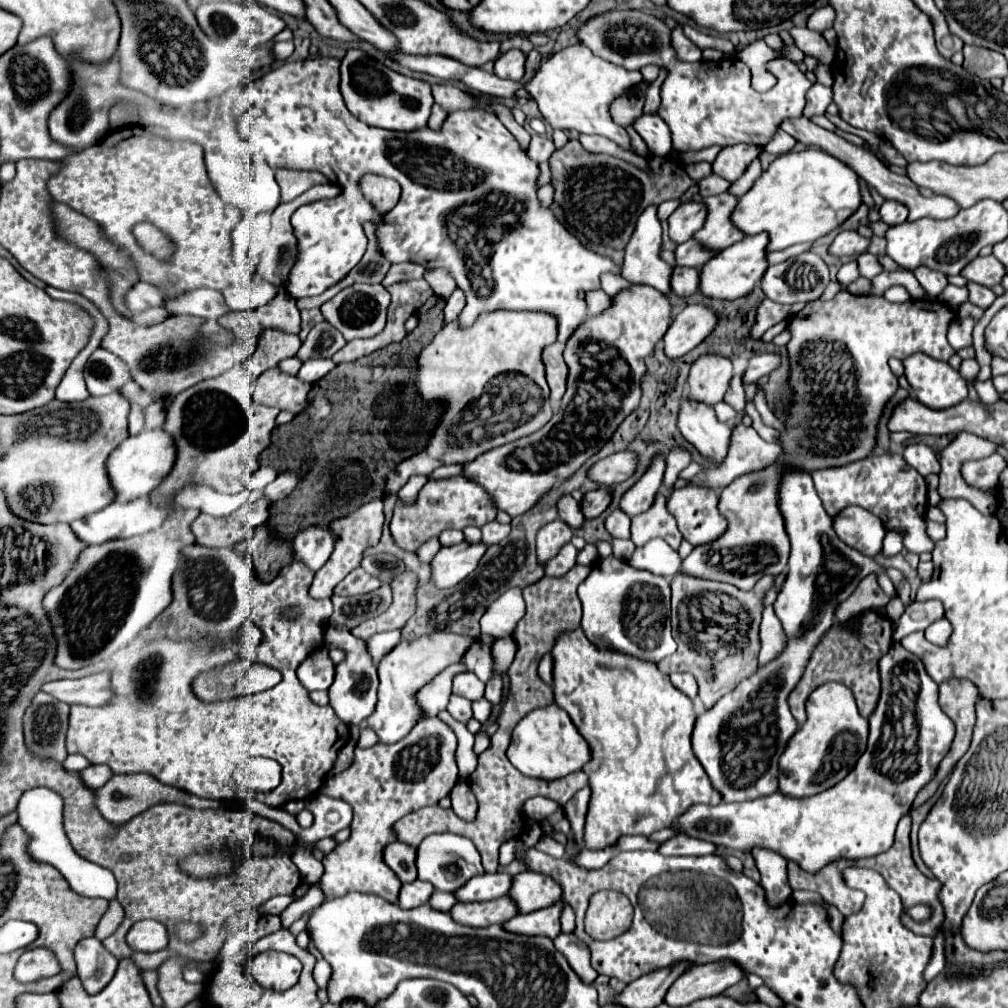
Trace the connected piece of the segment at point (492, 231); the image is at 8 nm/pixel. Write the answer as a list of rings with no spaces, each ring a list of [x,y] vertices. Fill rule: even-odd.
[[[313,57],[283,63],[255,83],[251,81],[235,101],[235,113],[241,113],[237,119],[241,139],[249,141],[275,169],[315,169],[331,183],[339,185],[339,199],[351,201],[351,209],[359,209],[359,217],[376,225],[377,251],[387,261],[413,261],[447,269],[467,297],[467,305],[459,315],[463,327],[471,325],[483,311],[547,311],[555,313],[559,321],[559,341],[567,343],[575,329],[587,319],[587,307],[579,301],[577,291],[599,289],[599,277],[603,273],[619,275],[621,265],[589,251],[563,223],[559,223],[551,207],[541,205],[537,197],[539,163],[535,163],[511,131],[485,109],[453,111],[437,131],[423,127],[403,133],[365,125],[355,119],[343,103],[343,95],[339,93],[339,65],[341,61],[335,57]],[[367,173],[391,177],[401,185],[401,199],[391,211],[378,213],[359,192],[358,181]]]

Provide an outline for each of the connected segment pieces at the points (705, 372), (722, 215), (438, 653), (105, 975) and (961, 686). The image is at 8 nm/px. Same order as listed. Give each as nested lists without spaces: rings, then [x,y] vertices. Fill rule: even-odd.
[[[713,355],[699,357],[693,363],[689,379],[687,379],[687,385],[689,385],[687,397],[691,401],[713,407],[729,391],[731,371],[733,371],[733,367],[731,367],[729,359],[713,357]]]
[[[721,193],[715,197],[703,199],[703,203],[707,205],[709,213],[707,213],[707,221],[705,221],[703,229],[699,229],[695,233],[695,239],[699,243],[703,243],[705,247],[709,247],[713,251],[723,251],[729,245],[743,239],[743,233],[731,223],[731,213],[737,205],[735,195]]]
[[[435,631],[429,635],[421,635],[415,641],[399,641],[381,661],[379,661],[379,701],[377,709],[363,725],[351,727],[353,739],[359,739],[359,731],[363,727],[375,729],[379,735],[381,743],[395,743],[403,739],[415,723],[423,717],[421,707],[415,699],[417,691],[427,685],[435,675],[439,675],[445,667],[453,663],[461,663],[463,655],[469,651],[469,647],[475,643],[473,637],[469,635],[459,635],[459,633],[445,633],[445,631]]]
[[[95,937],[79,941],[75,947],[77,975],[87,991],[101,991],[117,971],[117,957]]]
[[[945,681],[939,685],[939,705],[949,715],[949,719],[955,723],[957,733],[951,745],[951,751],[945,755],[945,759],[939,765],[937,781],[931,783],[923,793],[919,793],[919,801],[915,801],[915,807],[925,803],[929,797],[935,795],[939,783],[951,773],[951,769],[957,765],[957,761],[965,755],[971,743],[971,733],[975,727],[975,703],[977,703],[977,689],[969,681]]]

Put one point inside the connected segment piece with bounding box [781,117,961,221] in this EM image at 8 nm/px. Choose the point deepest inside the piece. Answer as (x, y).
(921, 202)

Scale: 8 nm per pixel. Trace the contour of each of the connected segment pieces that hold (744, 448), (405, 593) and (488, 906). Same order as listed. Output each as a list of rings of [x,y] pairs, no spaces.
[[[739,423],[733,427],[729,453],[727,453],[725,461],[717,467],[707,469],[705,481],[693,477],[691,483],[713,487],[713,489],[723,489],[735,477],[739,477],[743,473],[765,469],[767,465],[775,463],[777,457],[779,457],[779,445],[777,443],[763,441],[753,427],[745,427],[743,423]]]
[[[405,571],[391,581],[393,603],[381,615],[361,622],[351,633],[362,640],[367,640],[377,633],[403,627],[415,613],[415,593],[417,593],[417,575]]]
[[[505,895],[505,897],[493,899],[493,901],[483,901],[483,903],[457,903],[449,913],[461,925],[487,927],[493,923],[509,921],[511,917],[519,915],[519,909],[517,909],[515,901],[509,895]]]

